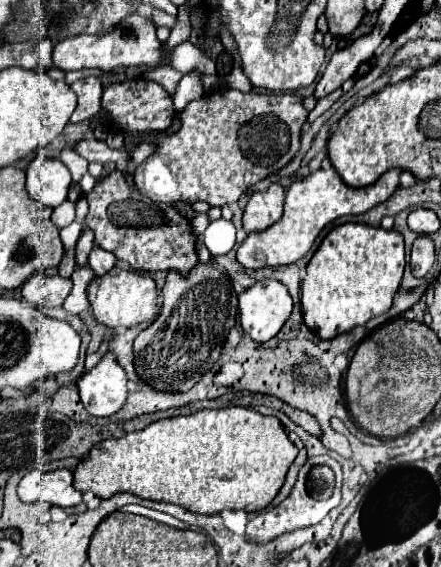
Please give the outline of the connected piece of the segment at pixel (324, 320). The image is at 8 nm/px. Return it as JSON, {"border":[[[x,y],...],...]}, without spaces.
{"border":[[[363,223],[333,227],[313,253],[307,275],[301,281],[301,305],[305,325],[321,339],[337,337],[357,325],[365,325],[371,315],[389,311],[405,269],[403,235]]]}

